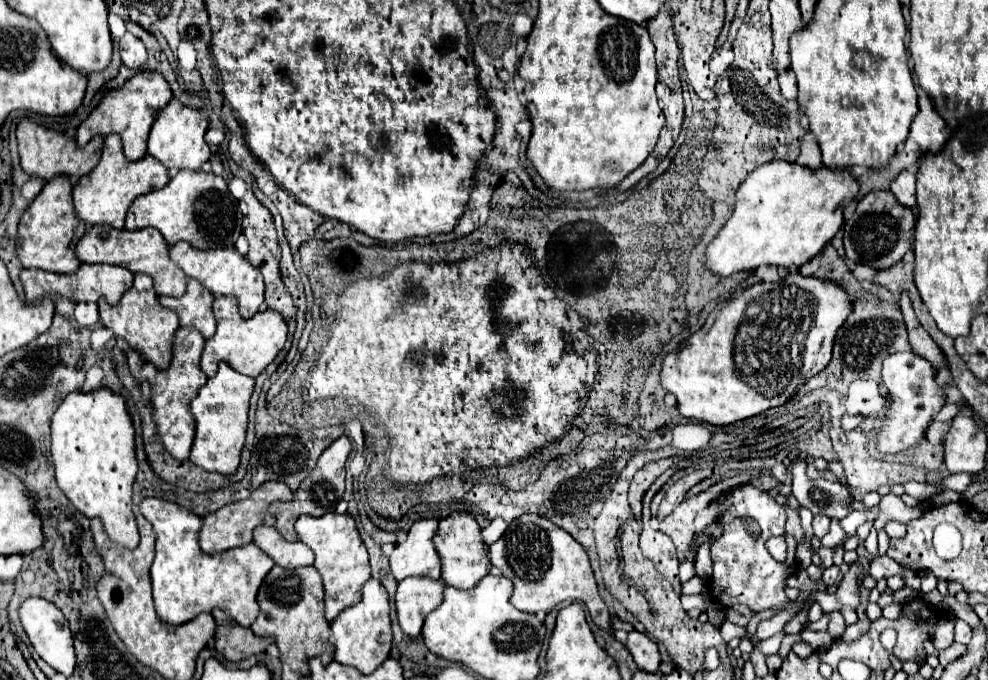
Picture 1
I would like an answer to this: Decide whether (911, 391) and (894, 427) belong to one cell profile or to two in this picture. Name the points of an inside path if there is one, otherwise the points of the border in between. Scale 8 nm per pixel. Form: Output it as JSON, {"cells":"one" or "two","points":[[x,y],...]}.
{"cells":"one","points":[[906,409]]}

